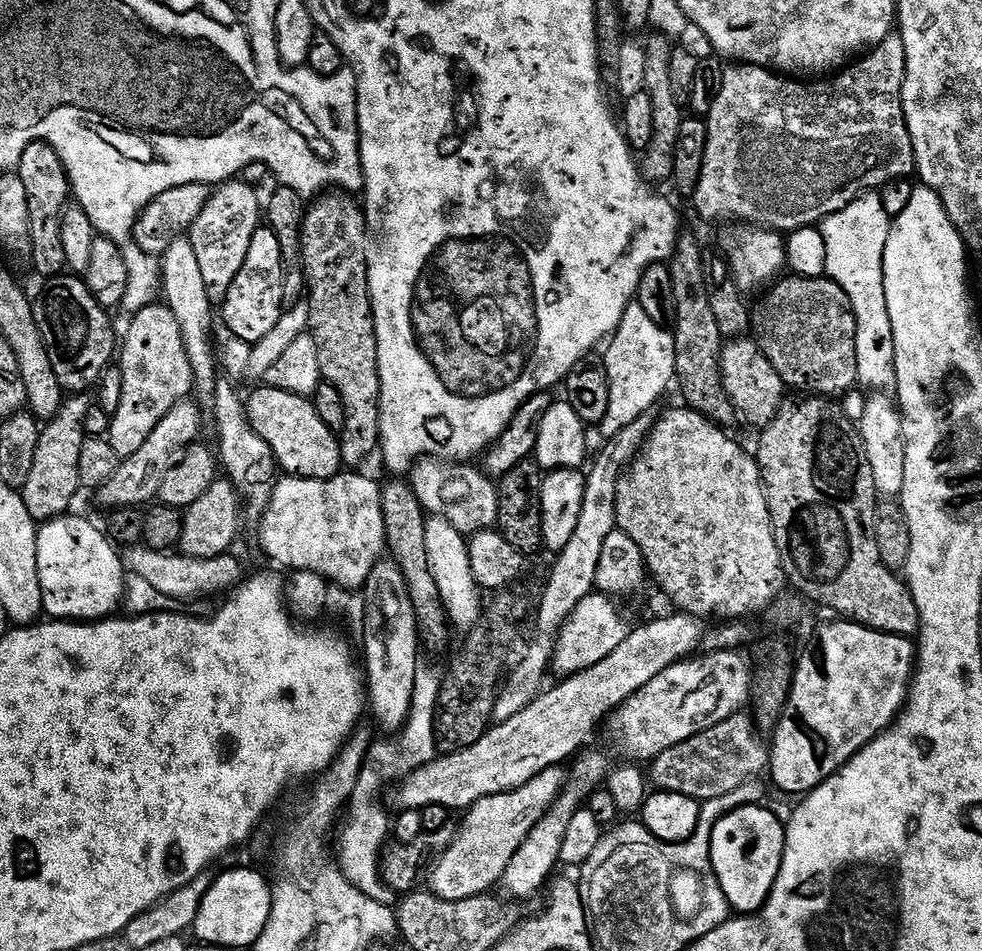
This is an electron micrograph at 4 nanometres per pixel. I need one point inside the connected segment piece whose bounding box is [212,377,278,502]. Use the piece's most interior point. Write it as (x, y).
(249, 463)

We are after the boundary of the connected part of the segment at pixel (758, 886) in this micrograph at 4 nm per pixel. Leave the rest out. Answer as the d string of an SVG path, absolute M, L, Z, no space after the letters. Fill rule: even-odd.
M744 804L728 812L712 828L708 853L712 859L712 873L722 886L729 909L736 914L756 914L772 893L778 870L784 857L785 821L779 820L760 804Z

